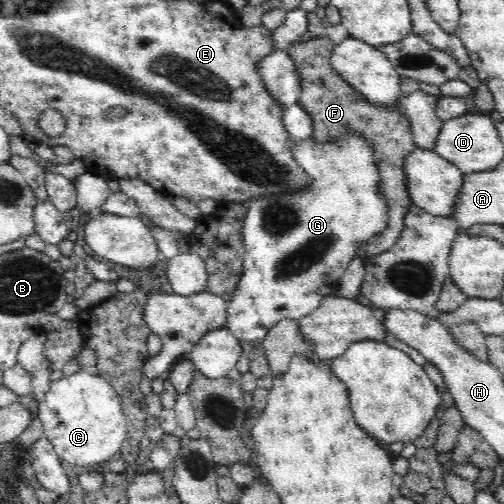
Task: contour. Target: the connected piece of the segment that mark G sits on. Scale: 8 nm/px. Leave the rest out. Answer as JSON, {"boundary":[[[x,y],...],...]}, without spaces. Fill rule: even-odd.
{"boundary":[[[350,137],[341,144],[310,145],[308,141],[293,146],[298,165],[314,180],[314,186],[302,194],[257,198],[246,202],[247,213],[243,224],[245,256],[242,274],[234,294],[227,302],[226,327],[241,341],[258,343],[268,330],[282,318],[298,320],[318,308],[321,300],[330,295],[335,282],[356,257],[355,246],[378,234],[386,222],[386,205],[378,193],[378,170],[372,162],[372,147],[362,137]]]}

